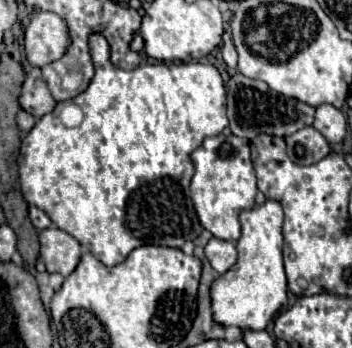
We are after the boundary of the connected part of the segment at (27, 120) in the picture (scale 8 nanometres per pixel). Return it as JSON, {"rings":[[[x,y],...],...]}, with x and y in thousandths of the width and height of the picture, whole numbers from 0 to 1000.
{"rings":[[[54,316],[54,328],[48,328],[48,362],[54,362],[54,374],[60,374],[65,385],[77,385],[77,379],[99,362],[99,339],[94,339],[82,322]]]}

